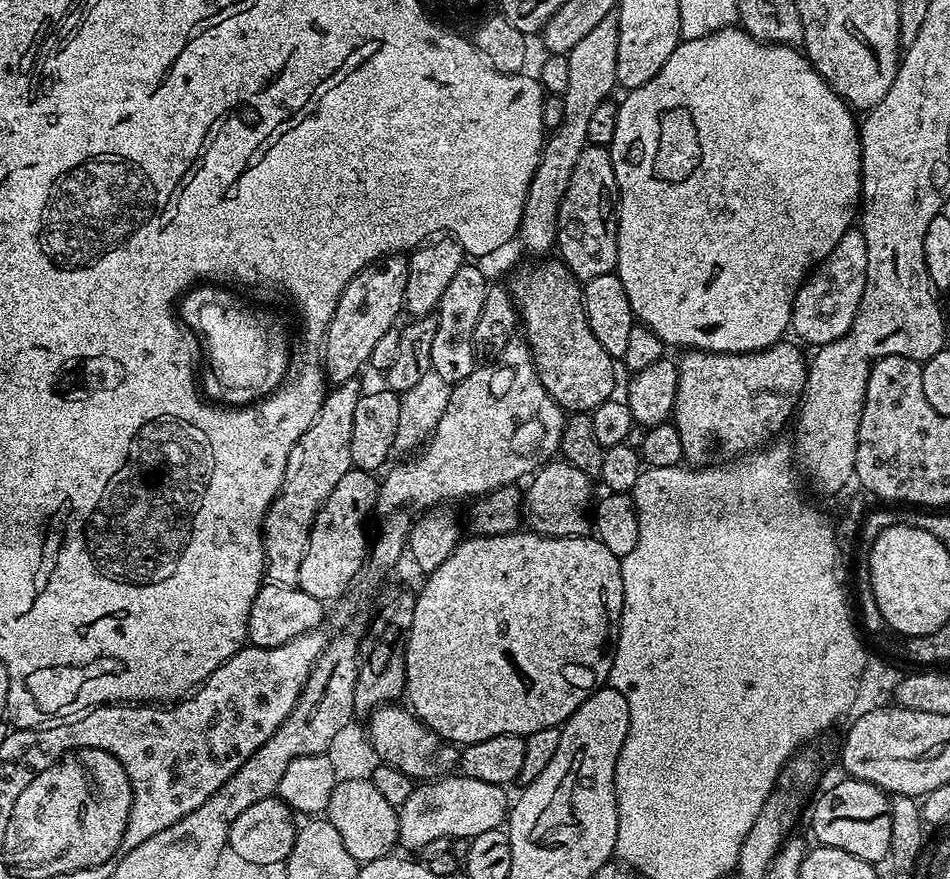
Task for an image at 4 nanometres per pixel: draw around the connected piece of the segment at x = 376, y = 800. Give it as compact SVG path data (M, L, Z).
M371 779L337 782L330 794L326 819L334 826L334 830L338 830L338 834L342 834L342 843L357 862L389 855L400 839L397 809L392 808L382 794L378 794L378 786L374 786Z

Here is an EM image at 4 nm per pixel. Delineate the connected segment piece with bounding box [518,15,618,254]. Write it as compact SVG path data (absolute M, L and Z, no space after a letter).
M615 15L602 18L602 22L598 22L598 26L594 26L594 30L588 31L578 41L578 46L574 46L574 50L566 53L569 62L570 80L563 92L564 98L564 117L562 118L562 126L558 126L545 139L544 150L540 153L540 161L534 170L534 178L530 182L530 190L526 194L526 202L524 203L524 213L520 219L520 230L518 233L519 243L524 243L532 252L544 252L540 254L548 254L556 248L556 227L558 226L558 210L560 203L564 197L566 186L570 186L570 174L574 174L574 166L578 163L578 154L582 154L582 150L588 144L588 135L586 134L586 126L590 123L590 117L594 109L601 104L602 101L609 99L613 94L612 88L617 87L616 82L616 63L618 62L618 22Z

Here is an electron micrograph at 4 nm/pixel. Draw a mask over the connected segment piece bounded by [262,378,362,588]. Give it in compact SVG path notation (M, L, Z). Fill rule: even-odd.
M353 378L337 384L325 395L324 405L320 407L314 422L290 450L284 481L273 498L262 525L264 570L267 579L273 584L281 584L287 588L299 585L302 558L308 546L308 536L312 532L312 521L316 519L320 505L326 502L330 490L334 490L334 486L342 482L342 474L353 471L351 424L362 393L358 381L359 379Z

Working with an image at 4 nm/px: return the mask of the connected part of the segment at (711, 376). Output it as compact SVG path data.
M795 343L772 344L757 352L702 352L688 350L679 357L677 370L676 404L672 407L671 423L682 438L684 460L692 466L709 463L708 455L716 444L725 452L725 457L747 454L767 445L777 435L776 431L793 417L803 395L804 385L808 383L809 361L795 348Z

